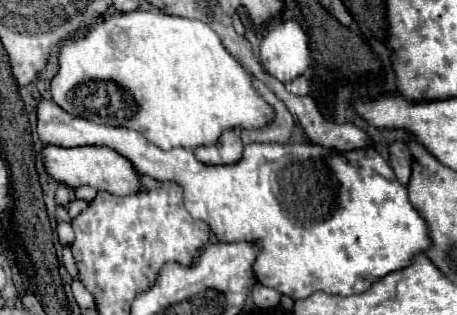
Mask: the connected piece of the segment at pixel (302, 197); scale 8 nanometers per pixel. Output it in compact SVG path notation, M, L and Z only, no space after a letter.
M46 99L36 105L36 115L36 133L42 143L56 147L110 147L120 155L126 155L140 175L148 175L158 181L176 181L184 189L184 205L190 215L206 221L220 243L260 241L262 253L254 263L258 283L292 299L306 299L314 291L324 291L328 295L362 293L388 273L408 267L414 255L428 251L432 243L428 223L410 203L406 187L396 181L392 167L372 147L334 153L332 149L312 143L250 143L244 145L244 153L238 163L218 167L200 163L192 149L176 147L162 151L154 143L146 141L138 131L98 125L88 119L68 115L56 103Z

